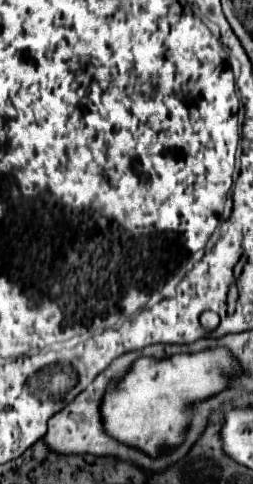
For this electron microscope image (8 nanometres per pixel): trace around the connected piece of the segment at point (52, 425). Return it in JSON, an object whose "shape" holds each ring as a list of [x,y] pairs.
{"shape":[[[148,345],[148,347],[142,347],[138,351],[128,351],[124,355],[120,355],[118,359],[112,361],[112,365],[108,369],[104,369],[94,381],[90,387],[86,387],[70,405],[66,405],[66,409],[58,411],[56,415],[50,417],[48,421],[48,431],[44,435],[44,443],[50,451],[58,453],[58,455],[82,455],[82,453],[88,453],[88,455],[96,455],[96,457],[118,457],[120,461],[126,461],[126,463],[142,463],[142,465],[150,465],[148,463],[148,457],[136,449],[130,449],[126,445],[120,445],[118,441],[112,441],[110,437],[106,437],[104,429],[102,429],[102,421],[100,421],[100,399],[104,395],[104,389],[110,381],[122,377],[130,365],[138,359],[138,357],[168,357],[168,355],[174,355],[174,353],[190,353],[194,351],[194,347],[188,345]]]}

